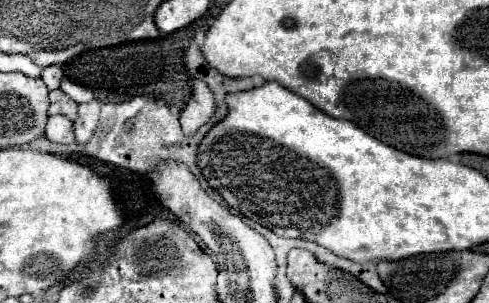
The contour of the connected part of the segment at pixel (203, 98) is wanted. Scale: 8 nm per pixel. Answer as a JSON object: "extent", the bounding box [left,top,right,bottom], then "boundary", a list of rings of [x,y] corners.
{"extent":[181,80,215,136],"boundary":[[[193,80],[193,96],[187,100],[181,112],[181,128],[187,136],[193,136],[205,122],[215,116],[215,96],[201,80]]]}

